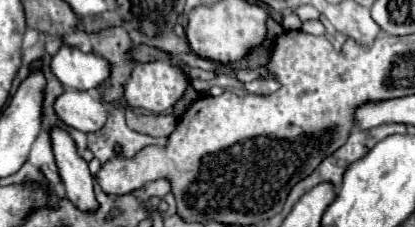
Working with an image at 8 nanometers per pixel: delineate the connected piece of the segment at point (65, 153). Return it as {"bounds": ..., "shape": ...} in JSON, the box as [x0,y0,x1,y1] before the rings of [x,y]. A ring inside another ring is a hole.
{"bounds":[51,127,97,211],"shape":[[[53,127],[51,147],[67,199],[71,199],[83,211],[93,211],[97,207],[93,195],[93,175],[89,173],[87,161],[79,155],[75,141],[65,129]]]}

